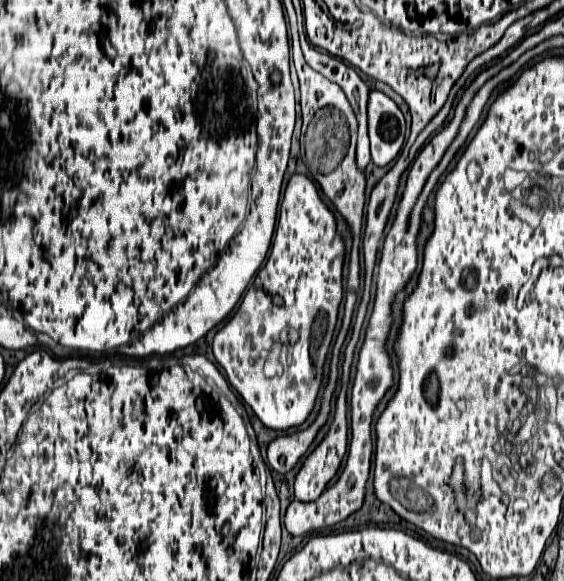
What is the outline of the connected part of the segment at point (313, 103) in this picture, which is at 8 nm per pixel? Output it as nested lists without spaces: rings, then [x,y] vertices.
[[[292,45],[292,59],[294,59],[294,65],[296,65],[298,79],[300,79],[302,117],[310,121],[312,115],[322,107],[336,107],[342,113],[342,109],[338,107],[340,105],[338,101],[344,101],[342,89],[336,83],[322,77],[320,73],[316,73],[314,69],[310,69],[306,65],[298,45]]]

